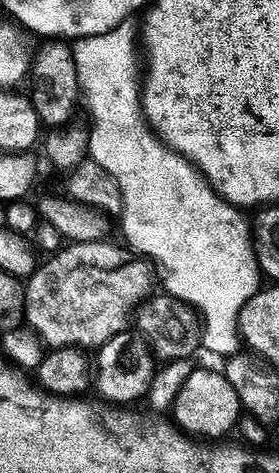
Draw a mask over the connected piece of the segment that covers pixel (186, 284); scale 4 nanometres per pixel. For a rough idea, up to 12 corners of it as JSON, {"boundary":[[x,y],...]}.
{"boundary":[[137,26],[74,43],[122,241],[238,339],[253,230],[147,122]]}

